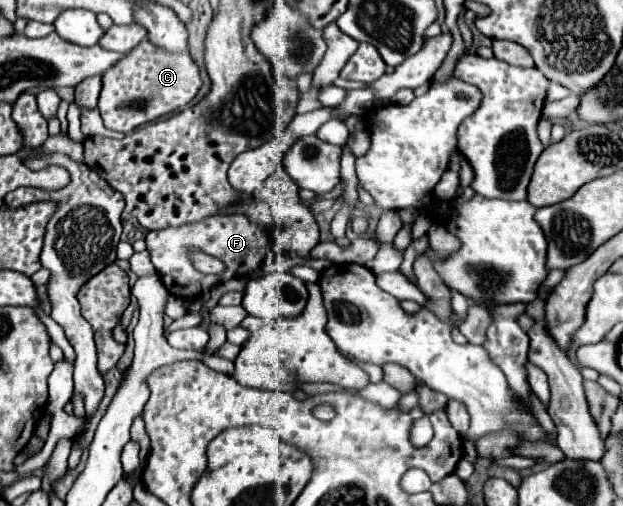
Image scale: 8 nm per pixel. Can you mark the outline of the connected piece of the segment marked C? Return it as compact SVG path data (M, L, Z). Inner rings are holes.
M149 40L125 54L117 66L111 66L103 74L103 88L99 96L99 110L109 130L129 134L141 124L157 120L175 110L183 110L197 96L203 80L199 68L187 52L169 52L153 46Z

